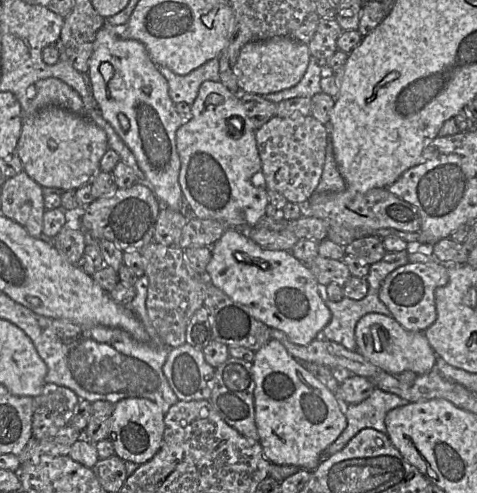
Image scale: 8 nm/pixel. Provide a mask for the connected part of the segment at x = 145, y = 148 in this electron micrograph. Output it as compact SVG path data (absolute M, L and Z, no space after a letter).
M106 25L95 35L87 74L98 110L132 151L144 177L150 182L156 198L164 207L180 211L183 194L179 184L181 163L176 147L176 132L186 121L177 113L175 103L169 96L168 81L159 71L158 65L141 42L123 39Z

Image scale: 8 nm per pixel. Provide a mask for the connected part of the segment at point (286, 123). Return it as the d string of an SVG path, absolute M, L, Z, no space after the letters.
M313 116L270 118L255 132L267 189L282 194L289 202L302 204L315 192L323 172L328 145L325 124Z

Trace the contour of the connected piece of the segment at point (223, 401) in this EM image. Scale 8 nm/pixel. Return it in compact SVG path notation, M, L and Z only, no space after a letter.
M229 357L224 363L215 368L213 388L210 403L218 415L243 436L257 441L259 435L255 422L254 405L255 382L252 362Z

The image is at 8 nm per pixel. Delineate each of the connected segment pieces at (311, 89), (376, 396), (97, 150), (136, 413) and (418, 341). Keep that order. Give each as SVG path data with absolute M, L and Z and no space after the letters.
M311 56L308 68L302 79L293 87L263 96L265 99L278 104L280 101L295 98L308 97L312 98L315 94L322 92L320 80L324 73L324 68L317 63L316 59Z
M376 387L368 398L358 404L346 404L338 397L337 400L346 416L347 426L340 436L324 450L321 460L325 460L330 455L340 451L364 428L373 428L386 433L386 414L394 408L409 403L409 401L398 395L385 392Z
M47 106L44 107L32 115L27 115L24 117L21 135L19 137L17 147L15 150L15 153L19 156L22 165L23 165L23 171L28 174L30 178L32 178L37 184L39 184L41 187L49 187L49 188L58 188L65 191L75 191L79 187L87 184L100 170L100 160L105 154L105 152L108 150L108 141L107 136L102 128L100 128L97 124L95 124L90 119L75 114L67 109L64 109L62 107L58 106Z
M125 398L114 404L110 418L109 439L115 454L124 461L138 465L146 463L159 451L165 430L165 414L158 405L146 398Z
M368 313L361 317L355 326L357 351L382 371L399 375L412 371L416 375L434 369L437 355L430 346L424 332L411 332L403 328L392 316Z

